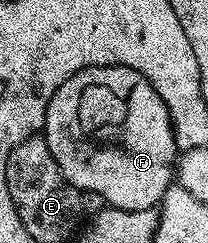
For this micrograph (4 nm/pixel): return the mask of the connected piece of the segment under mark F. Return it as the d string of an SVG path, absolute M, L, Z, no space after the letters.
M86 67L73 73L73 77L65 80L61 89L57 89L57 93L53 93L47 106L47 116L43 118L41 134L49 145L49 153L53 155L53 161L57 161L57 169L62 173L64 181L74 185L79 192L93 190L95 193L101 193L108 207L116 207L121 210L158 208L163 202L163 195L167 188L172 186L173 168L177 163L177 148L175 146L175 130L171 124L171 114L165 101L161 101L161 97L153 89L151 82L144 75L128 67Z

